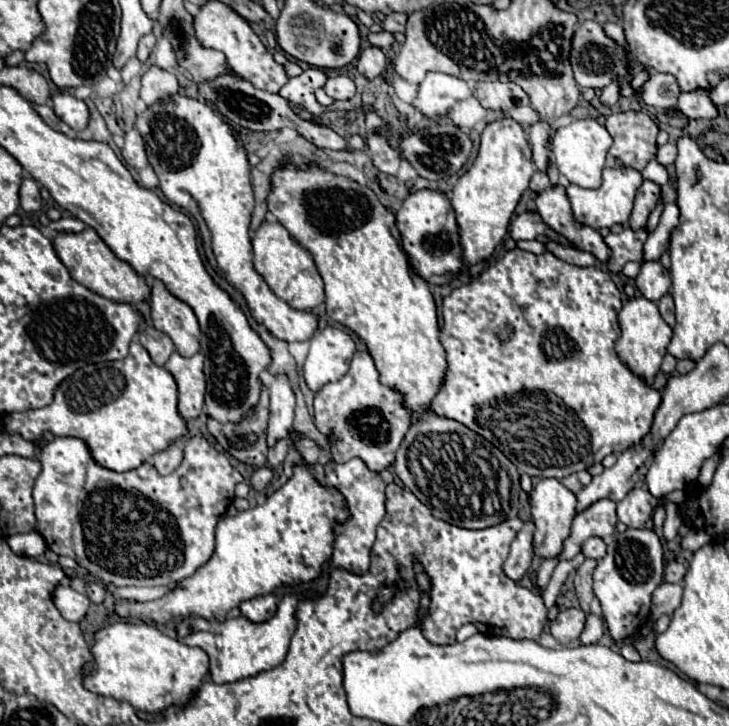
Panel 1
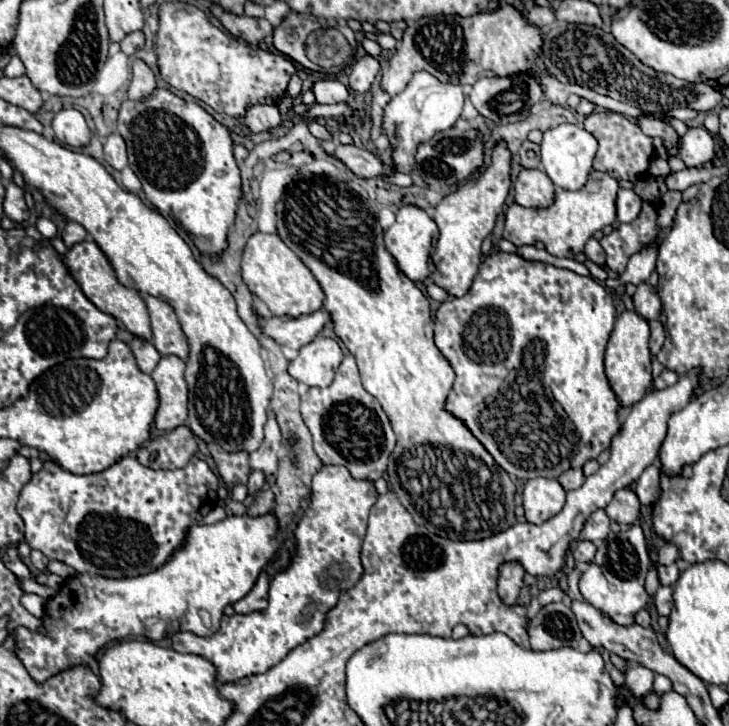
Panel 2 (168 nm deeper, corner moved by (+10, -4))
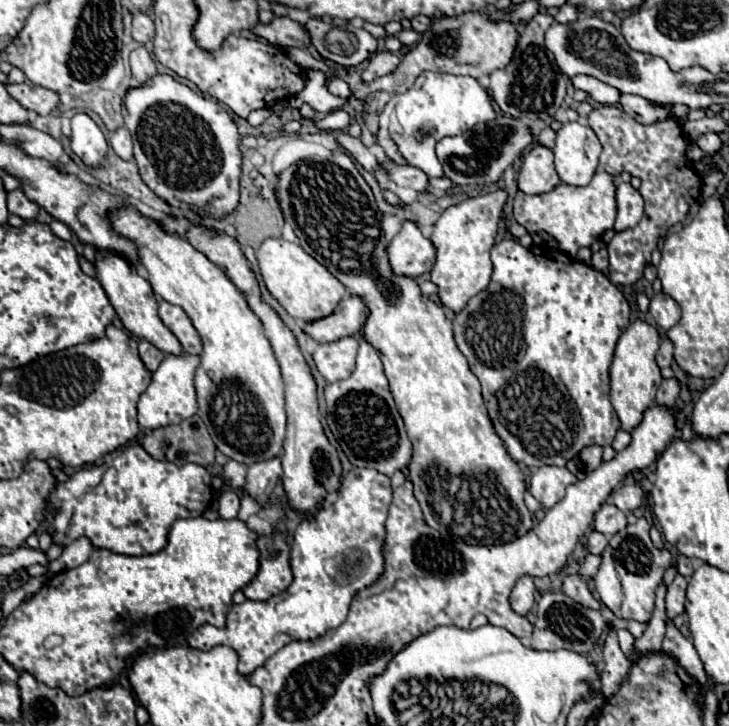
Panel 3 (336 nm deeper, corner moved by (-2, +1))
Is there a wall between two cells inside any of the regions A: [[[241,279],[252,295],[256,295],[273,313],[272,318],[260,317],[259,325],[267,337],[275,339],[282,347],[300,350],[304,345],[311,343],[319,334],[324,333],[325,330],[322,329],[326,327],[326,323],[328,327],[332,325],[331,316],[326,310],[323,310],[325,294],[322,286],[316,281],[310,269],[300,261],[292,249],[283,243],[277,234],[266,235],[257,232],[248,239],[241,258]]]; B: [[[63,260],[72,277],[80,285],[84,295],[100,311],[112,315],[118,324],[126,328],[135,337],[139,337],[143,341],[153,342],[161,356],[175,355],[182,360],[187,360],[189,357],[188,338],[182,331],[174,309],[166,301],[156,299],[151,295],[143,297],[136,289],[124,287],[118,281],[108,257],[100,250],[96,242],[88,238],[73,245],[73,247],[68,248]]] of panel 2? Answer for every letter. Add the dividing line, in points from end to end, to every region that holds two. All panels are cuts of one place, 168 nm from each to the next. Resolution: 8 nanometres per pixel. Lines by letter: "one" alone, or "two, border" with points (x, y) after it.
A: two, border (322, 308), (320, 307), (314, 312), (300, 314), (295, 317), (287, 315), (273, 316)
B: two, border (144, 297), (149, 319), (153, 341)

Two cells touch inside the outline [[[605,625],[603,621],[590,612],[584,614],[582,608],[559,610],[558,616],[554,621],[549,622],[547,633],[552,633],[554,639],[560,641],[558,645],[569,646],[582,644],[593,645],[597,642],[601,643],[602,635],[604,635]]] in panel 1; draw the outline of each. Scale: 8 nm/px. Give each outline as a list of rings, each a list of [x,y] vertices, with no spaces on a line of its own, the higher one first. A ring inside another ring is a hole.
[[[570,607],[559,610],[554,621],[549,622],[547,633],[549,634],[550,631],[554,635],[554,639],[560,641],[558,643],[560,646],[575,645],[582,634],[586,619],[587,614],[584,614],[582,608]]]
[[[590,612],[587,614],[584,629],[576,643],[582,645],[593,645],[597,642],[601,643],[600,639],[602,639],[605,629],[603,621],[601,621],[597,615]]]

